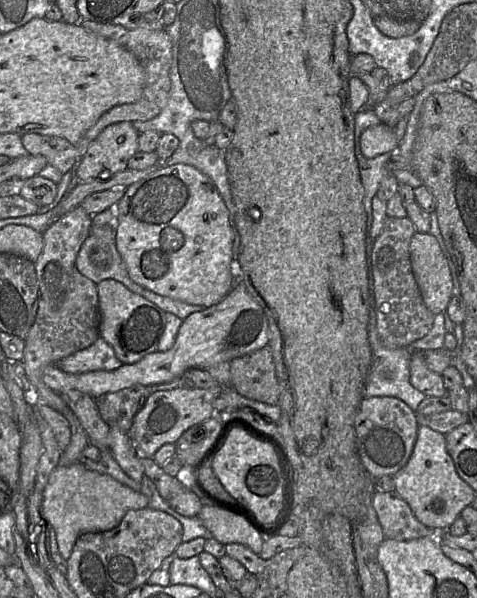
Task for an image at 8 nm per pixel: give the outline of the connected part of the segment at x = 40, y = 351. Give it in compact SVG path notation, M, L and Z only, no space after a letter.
M76 267L70 274L65 300L58 309L51 309L45 300L38 298L34 323L24 339L22 359L30 383L32 399L60 413L63 412L67 404L60 394L44 383L43 370L46 366L55 365L73 353L91 346L100 337L99 326L100 309L97 284L83 276Z

